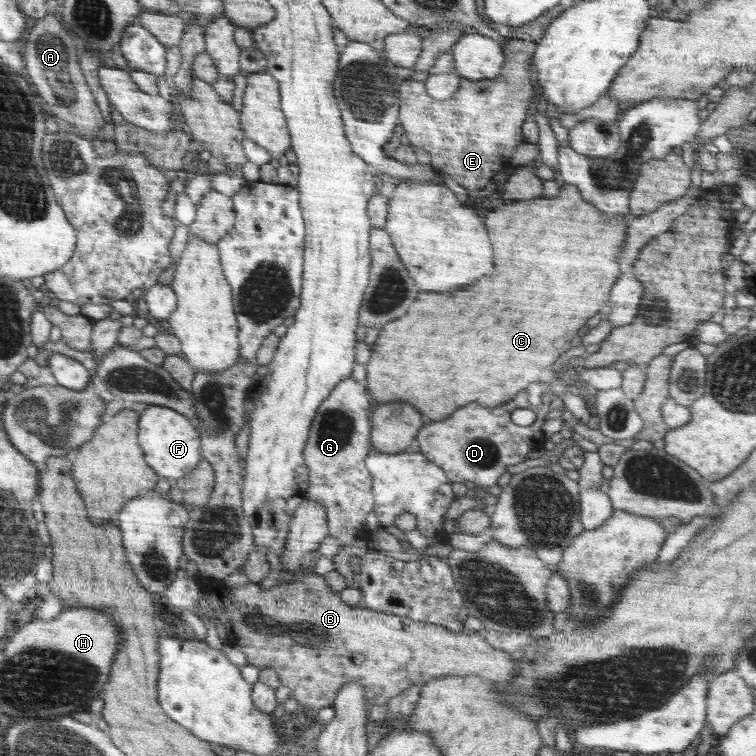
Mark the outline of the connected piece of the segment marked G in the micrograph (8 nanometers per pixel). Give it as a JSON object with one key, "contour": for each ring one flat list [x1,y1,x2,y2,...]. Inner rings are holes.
{"contour":[[352,377,339,383,318,407,309,428,308,440,302,449,309,482,304,498,323,504,327,509,329,535,340,540,343,546,362,540,364,520,375,506,373,476,364,466,364,458,370,452,372,430,368,408,370,396,364,390,364,384]]}

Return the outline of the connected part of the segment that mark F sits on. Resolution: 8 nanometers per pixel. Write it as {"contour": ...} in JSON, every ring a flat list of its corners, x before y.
{"contour":[[148,405,139,418,139,444,145,460,160,477,174,482,194,470,202,459,202,436,195,424,183,413,160,405]]}

